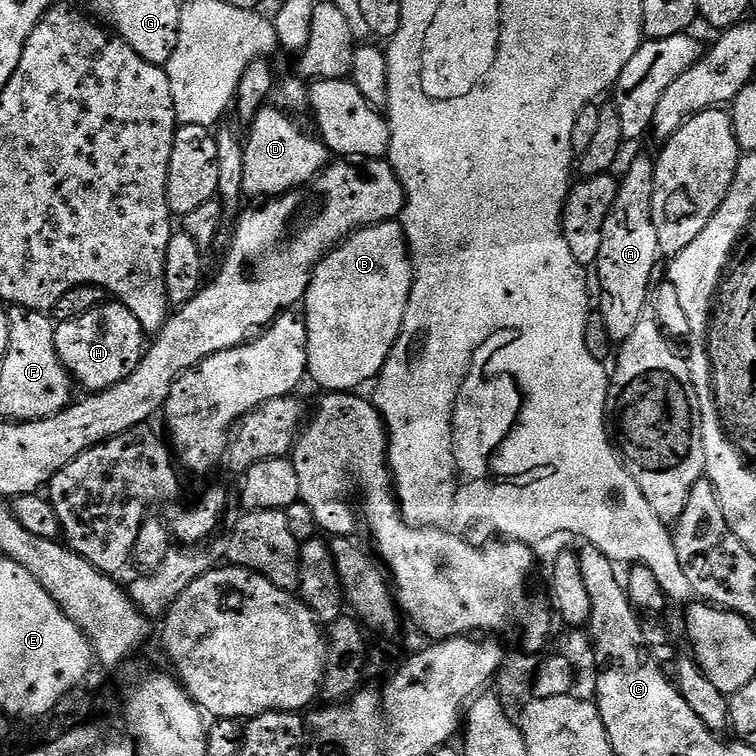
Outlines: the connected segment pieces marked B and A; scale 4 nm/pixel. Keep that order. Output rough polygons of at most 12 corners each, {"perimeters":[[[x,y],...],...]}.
{"perimeters":[[[404,226],[359,228],[312,271],[307,375],[351,393],[404,331]],[[636,156],[602,226],[600,320],[629,336],[662,253],[656,161]]]}

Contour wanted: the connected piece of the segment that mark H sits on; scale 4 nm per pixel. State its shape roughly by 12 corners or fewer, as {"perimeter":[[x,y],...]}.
{"perimeter":[[123,302],[56,324],[64,369],[89,393],[134,374],[146,333]]}

